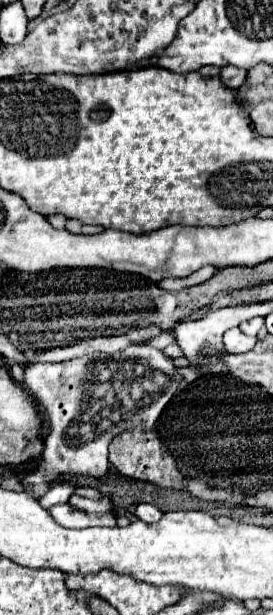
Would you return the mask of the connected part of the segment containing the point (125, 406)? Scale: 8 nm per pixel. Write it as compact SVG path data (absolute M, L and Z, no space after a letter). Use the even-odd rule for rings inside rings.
M149 344L129 346L117 354L93 354L91 358L73 358L65 362L39 362L29 364L25 368L25 382L23 386L33 394L35 402L41 408L41 414L49 420L49 434L45 440L45 452L39 460L33 474L23 478L25 490L33 498L41 498L59 478L63 476L95 476L101 480L109 472L107 462L107 446L111 438L119 432L125 432L127 428L133 428L139 422L145 422L147 428L155 424L163 408L169 404L169 400L175 396L181 376L177 374L177 366L173 364L173 358L165 356L163 350L153 348ZM113 374L117 374L117 380L113 382Z

